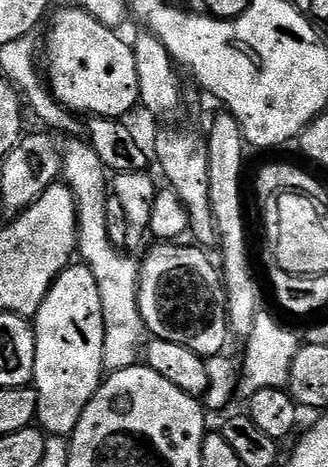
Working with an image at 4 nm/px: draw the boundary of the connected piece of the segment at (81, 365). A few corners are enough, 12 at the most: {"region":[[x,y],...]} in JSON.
{"region":[[69,264],[34,315],[45,435],[71,436],[106,377],[102,296]]}

